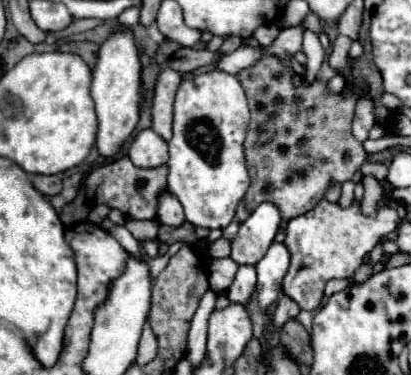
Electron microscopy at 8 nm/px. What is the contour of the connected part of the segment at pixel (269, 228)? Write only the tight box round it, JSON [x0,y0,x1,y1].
[231,203,279,265]

